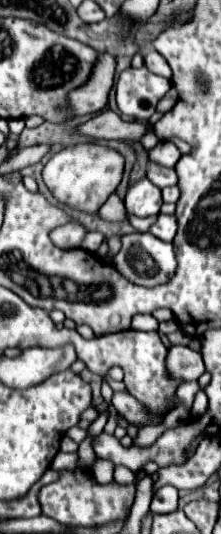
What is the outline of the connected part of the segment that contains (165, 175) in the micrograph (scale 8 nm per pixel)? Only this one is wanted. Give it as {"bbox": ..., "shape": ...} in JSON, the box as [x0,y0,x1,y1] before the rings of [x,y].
{"bbox":[148,165,178,189],"shape":[[[150,165],[150,169],[148,169],[148,179],[150,179],[156,187],[160,187],[160,189],[178,185],[178,175],[176,175],[176,171],[174,171],[174,169],[162,169],[160,165]]]}

